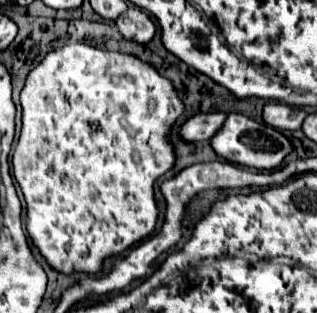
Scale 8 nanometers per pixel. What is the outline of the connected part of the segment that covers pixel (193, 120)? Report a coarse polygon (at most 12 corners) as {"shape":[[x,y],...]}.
{"shape":[[195,114],[179,128],[183,142],[207,142],[225,114]]}

